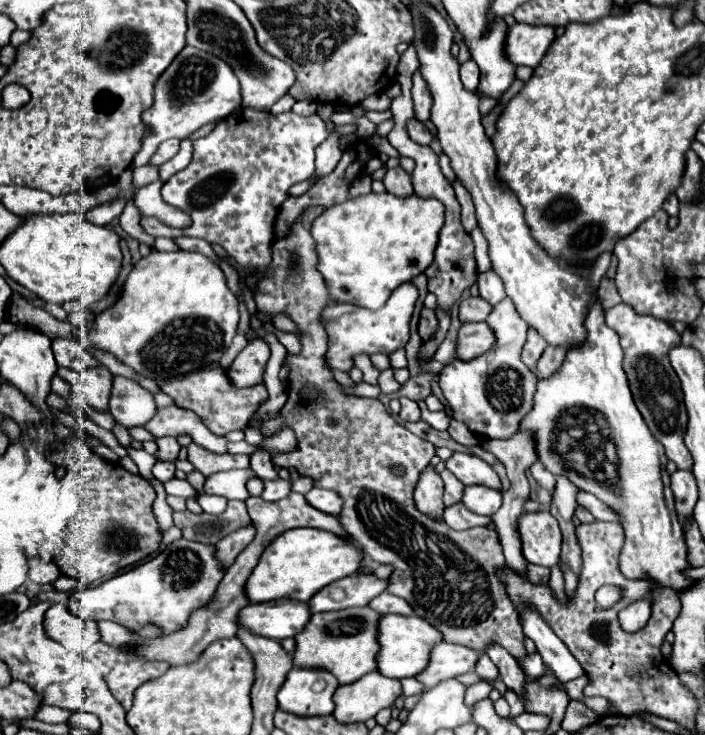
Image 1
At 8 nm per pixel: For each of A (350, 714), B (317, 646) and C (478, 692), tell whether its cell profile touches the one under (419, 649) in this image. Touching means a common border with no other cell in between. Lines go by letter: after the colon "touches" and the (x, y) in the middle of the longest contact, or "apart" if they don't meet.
A: touches (387, 676)
B: touches (377, 642)
C: apart

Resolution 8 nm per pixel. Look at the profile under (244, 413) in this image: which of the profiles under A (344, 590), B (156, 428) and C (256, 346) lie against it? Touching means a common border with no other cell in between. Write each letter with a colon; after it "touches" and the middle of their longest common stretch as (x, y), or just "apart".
A: apart
B: touches (199, 418)
C: touches (237, 385)

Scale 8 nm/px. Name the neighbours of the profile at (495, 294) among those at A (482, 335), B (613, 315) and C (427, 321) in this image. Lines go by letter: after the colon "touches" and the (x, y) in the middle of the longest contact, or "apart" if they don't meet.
A: apart
B: apart
C: apart

